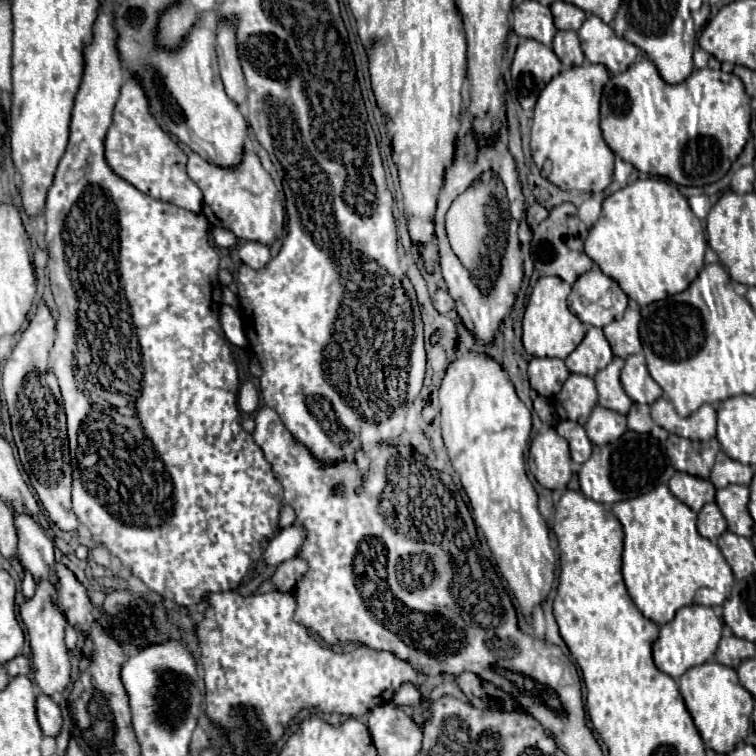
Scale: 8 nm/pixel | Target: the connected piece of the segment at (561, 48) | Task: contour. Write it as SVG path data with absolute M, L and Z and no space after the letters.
M558 30L552 40L552 50L556 52L560 62L564 64L562 66L564 70L572 68L572 66L580 66L584 62L584 52L580 48L580 40L578 40L576 32Z

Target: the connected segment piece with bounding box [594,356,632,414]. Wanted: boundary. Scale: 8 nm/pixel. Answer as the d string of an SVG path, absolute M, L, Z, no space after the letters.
M614 356L614 360L594 376L594 382L598 388L598 404L604 408L610 408L614 412L626 414L630 410L632 400L626 396L626 392L620 384L622 364L624 364L624 360Z

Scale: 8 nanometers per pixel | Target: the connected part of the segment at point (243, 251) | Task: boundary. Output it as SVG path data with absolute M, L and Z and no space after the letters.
M246 242L240 248L240 258L246 266L250 266L252 270L262 270L268 262L270 262L270 250L264 244L254 244L254 242Z

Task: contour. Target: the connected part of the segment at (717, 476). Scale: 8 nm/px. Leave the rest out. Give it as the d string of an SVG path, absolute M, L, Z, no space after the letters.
M718 452L712 474L710 474L710 482L716 488L724 488L728 484L744 484L744 486L748 486L752 476L754 476L754 470L748 464L742 464L738 460L732 460L724 452Z

